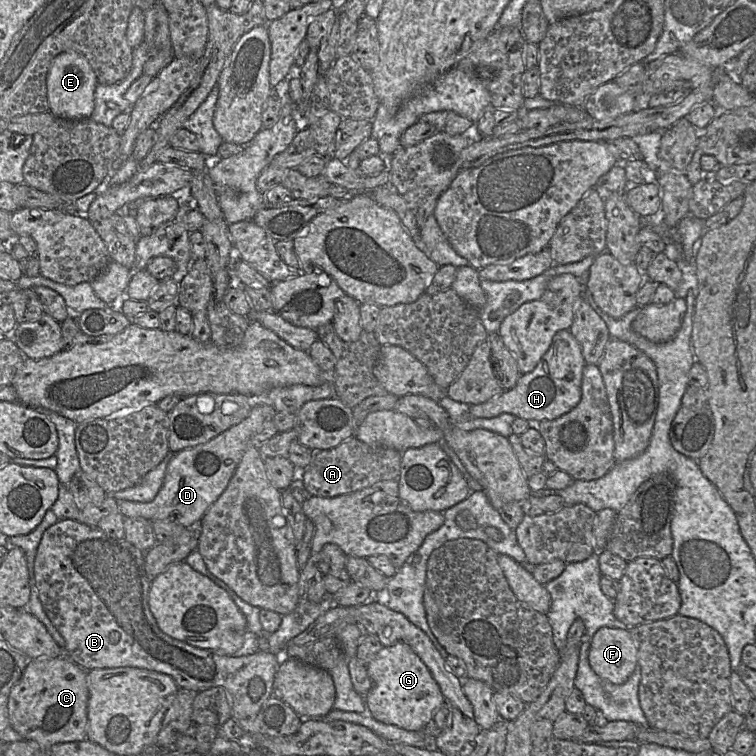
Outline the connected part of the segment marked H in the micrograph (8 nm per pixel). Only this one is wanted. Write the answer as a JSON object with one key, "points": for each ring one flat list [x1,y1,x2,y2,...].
{"points":[[560,330,534,370,520,376,515,387,490,400,470,406,473,418,492,418,510,413,525,420,553,420,571,411,581,400,581,382,586,365,581,346,568,330]]}

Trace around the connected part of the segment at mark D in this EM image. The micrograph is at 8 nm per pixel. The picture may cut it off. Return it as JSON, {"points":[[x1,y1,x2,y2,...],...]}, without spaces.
{"points":[[254,401,249,415,240,423,231,426,218,436,212,438,204,444,198,444,193,447,183,449,175,454,169,461,163,484,156,495,150,502,134,502,128,500,117,501,119,512,124,517,142,517,149,521,154,520,171,520,185,528,192,526,195,522,199,522,208,508,227,487,236,467,242,459,246,448,254,443,257,447,259,444,254,442,254,436,261,430,262,424,267,419,273,419,275,409,262,401]]}

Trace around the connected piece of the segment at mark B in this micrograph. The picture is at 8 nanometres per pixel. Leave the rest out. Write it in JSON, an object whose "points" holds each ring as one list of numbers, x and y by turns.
{"points":[[58,520,56,523,54,523,44,531,42,538,39,542,34,560,35,584,44,611,65,640,65,655,67,655,74,663,87,671,99,668,136,667,160,672,171,676,179,688,184,688,195,693,212,687,224,687,227,690,231,699,231,717,235,719,240,725,246,736,246,739,268,737,260,735,258,733,257,715,261,709,263,702,273,695,275,674,279,664,281,664,281,662,283,661,283,658,281,658,281,654,275,655,271,652,256,651,255,653,249,655,236,657,234,655,226,655,223,653,216,653,208,649,198,648,186,642,174,639,169,635,165,634,157,625,157,622,149,608,148,594,152,580,147,577,145,572,145,552,147,551,142,551,136,548,124,538,116,539,110,537,102,530,100,530,98,526,89,526,78,522,77,520]]}

